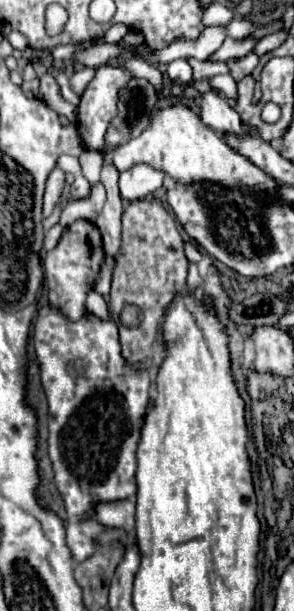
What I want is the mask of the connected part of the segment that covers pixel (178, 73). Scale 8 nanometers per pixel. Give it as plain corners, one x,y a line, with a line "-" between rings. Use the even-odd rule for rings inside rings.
173,60
169,66
167,66
167,76
173,84
177,86
183,86
191,80
191,66
185,62
185,60

